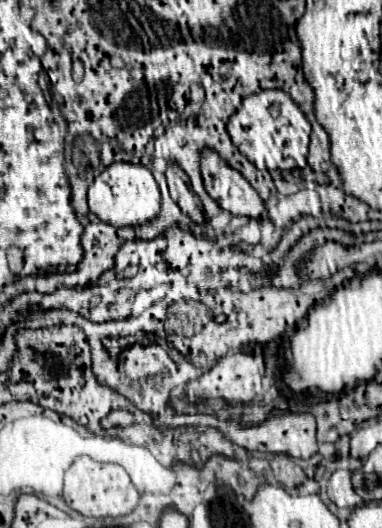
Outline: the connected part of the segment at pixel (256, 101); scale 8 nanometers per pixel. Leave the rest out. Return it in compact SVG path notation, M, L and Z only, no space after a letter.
M264 90L244 98L238 112L228 122L228 134L236 148L261 171L290 171L306 166L310 122L282 90Z

